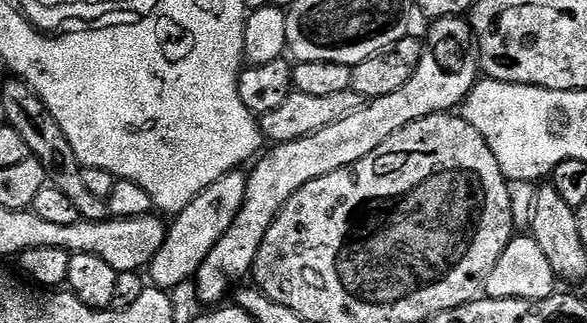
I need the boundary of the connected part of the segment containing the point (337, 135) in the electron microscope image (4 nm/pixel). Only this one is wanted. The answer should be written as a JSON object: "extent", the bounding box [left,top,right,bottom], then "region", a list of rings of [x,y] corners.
{"extent":[198,16,480,307],"region":[[[465,16],[440,17],[431,25],[434,26],[430,29],[430,45],[428,41],[422,62],[400,91],[373,98],[348,115],[348,119],[340,119],[340,123],[332,123],[332,127],[324,127],[324,131],[265,150],[264,156],[253,166],[254,171],[249,172],[240,215],[236,215],[232,227],[224,231],[220,243],[212,247],[211,254],[204,259],[198,272],[198,297],[206,307],[221,306],[225,302],[222,300],[231,296],[230,284],[253,270],[260,243],[264,243],[264,235],[268,235],[268,227],[272,227],[284,203],[288,203],[288,199],[292,199],[304,183],[312,183],[312,179],[320,179],[320,175],[332,175],[332,171],[340,171],[364,159],[364,155],[372,155],[380,143],[392,139],[392,135],[408,127],[408,123],[433,113],[457,110],[474,90],[480,80],[480,54],[469,20]]]}

